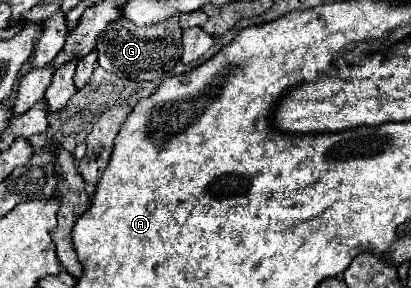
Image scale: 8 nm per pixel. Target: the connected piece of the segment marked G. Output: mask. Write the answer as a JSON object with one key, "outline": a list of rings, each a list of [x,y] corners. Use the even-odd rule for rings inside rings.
{"outline":[[[171,16],[163,24],[151,26],[135,26],[131,20],[115,20],[107,24],[107,28],[97,38],[97,52],[99,52],[99,66],[105,70],[125,76],[131,80],[155,80],[163,78],[181,58],[183,44],[181,44],[183,28],[179,26],[179,16]]]}

